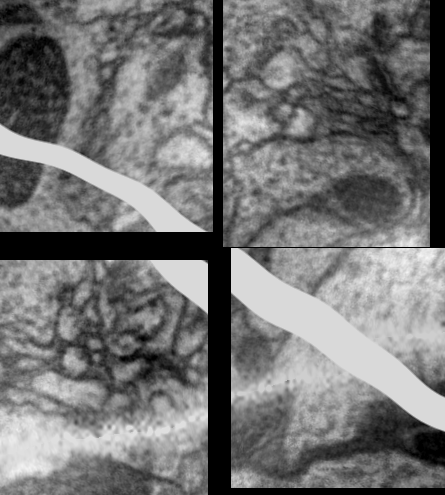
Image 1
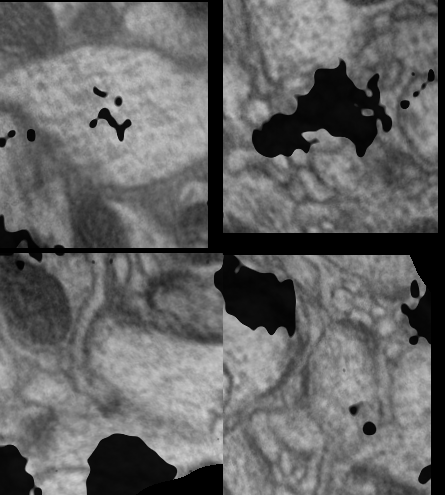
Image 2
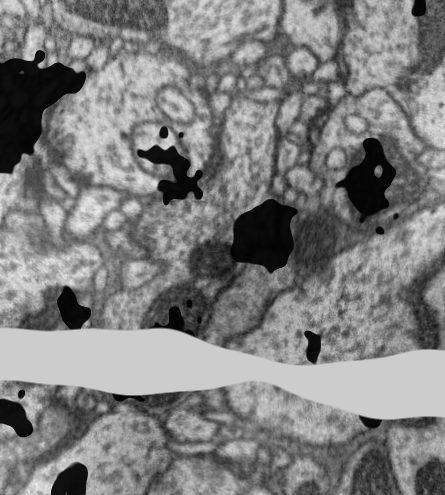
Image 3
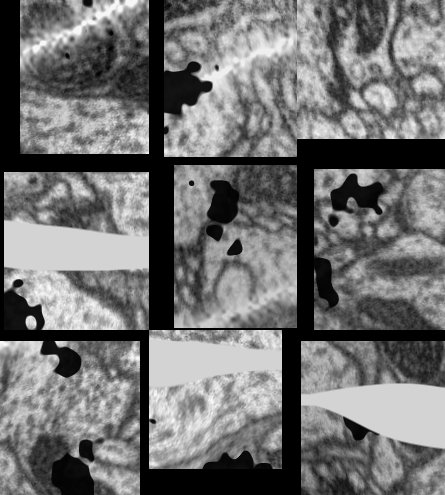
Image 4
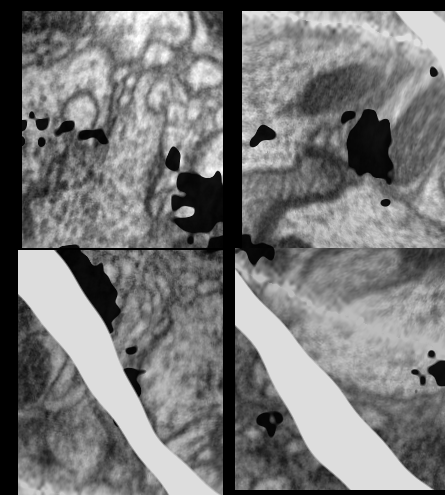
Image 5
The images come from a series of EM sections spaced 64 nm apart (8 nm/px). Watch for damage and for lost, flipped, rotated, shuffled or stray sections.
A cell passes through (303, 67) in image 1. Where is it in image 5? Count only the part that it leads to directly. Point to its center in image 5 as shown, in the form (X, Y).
(186, 444)

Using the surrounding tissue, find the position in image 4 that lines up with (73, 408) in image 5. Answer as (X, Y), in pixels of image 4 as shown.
(284, 138)

